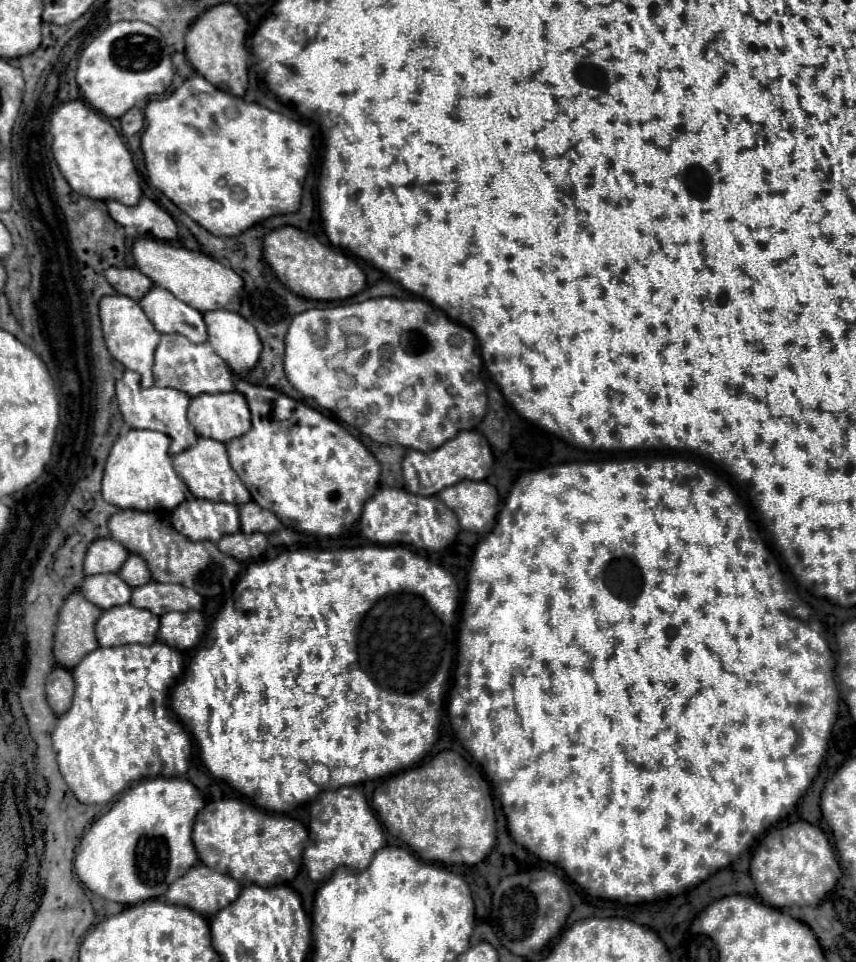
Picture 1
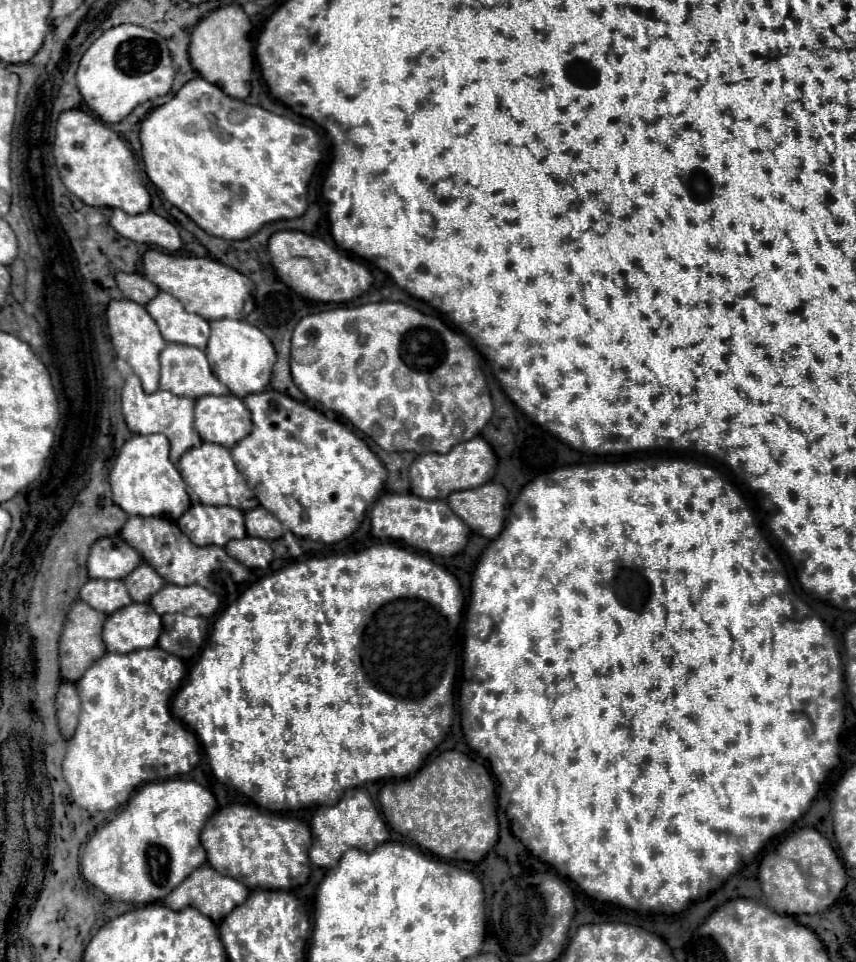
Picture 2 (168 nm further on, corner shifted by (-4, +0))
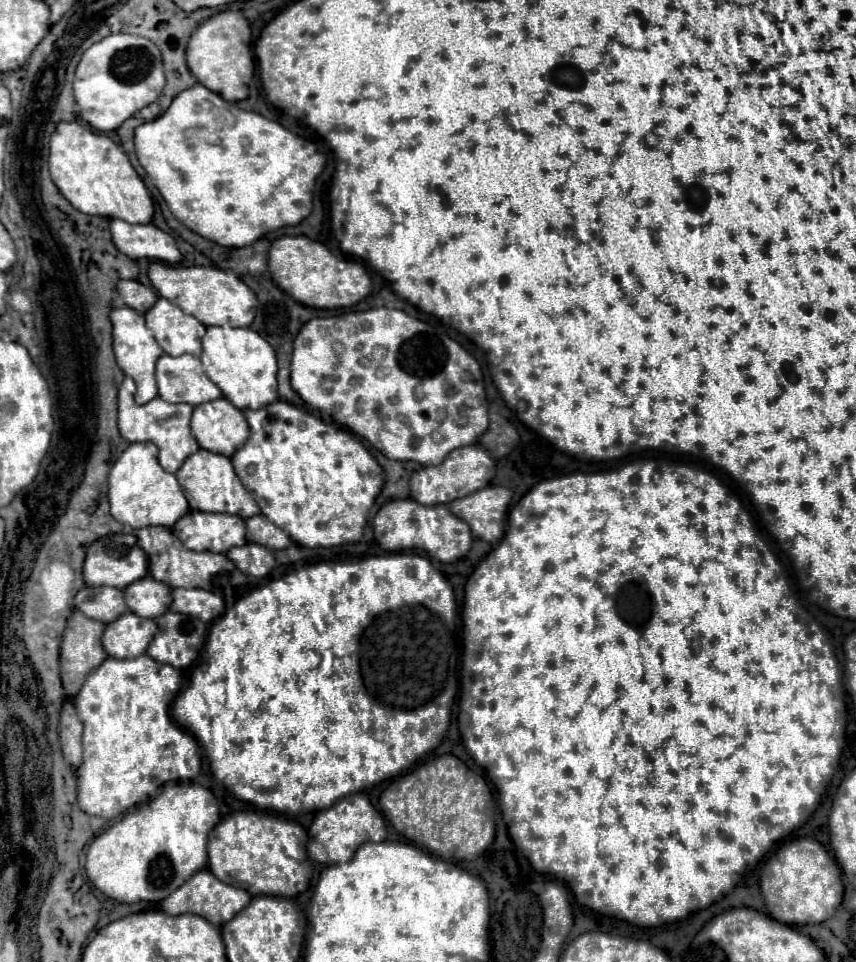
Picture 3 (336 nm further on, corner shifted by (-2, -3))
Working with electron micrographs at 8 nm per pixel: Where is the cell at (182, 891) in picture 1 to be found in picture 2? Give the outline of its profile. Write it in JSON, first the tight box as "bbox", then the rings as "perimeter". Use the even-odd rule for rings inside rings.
{"bbox":[163,864,249,924],"perimeter":[[[203,864],[199,866],[189,878],[183,880],[183,884],[179,884],[165,900],[163,904],[171,910],[181,910],[185,906],[193,906],[197,908],[199,912],[203,912],[205,916],[209,916],[215,924],[219,924],[223,920],[223,916],[227,916],[233,908],[237,908],[239,904],[243,904],[249,896],[249,888],[235,880],[235,878],[229,878],[229,876],[221,876],[219,872],[215,872],[209,864]]]}

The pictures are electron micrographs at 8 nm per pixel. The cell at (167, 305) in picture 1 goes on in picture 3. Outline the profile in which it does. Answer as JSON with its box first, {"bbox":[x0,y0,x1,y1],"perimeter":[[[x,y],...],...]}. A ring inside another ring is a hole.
{"bbox":[145,297,205,355],"perimeter":[[[159,297],[157,303],[145,313],[145,321],[167,355],[201,355],[205,325],[201,325],[193,315],[183,313],[171,301]]]}

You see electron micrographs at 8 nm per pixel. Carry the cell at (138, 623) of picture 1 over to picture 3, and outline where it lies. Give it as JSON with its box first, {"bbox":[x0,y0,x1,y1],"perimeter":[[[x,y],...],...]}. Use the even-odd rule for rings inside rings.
{"bbox":[103,611,157,659],"perimeter":[[[129,611],[105,627],[103,647],[109,657],[133,659],[147,651],[157,631],[155,619],[139,617]]]}

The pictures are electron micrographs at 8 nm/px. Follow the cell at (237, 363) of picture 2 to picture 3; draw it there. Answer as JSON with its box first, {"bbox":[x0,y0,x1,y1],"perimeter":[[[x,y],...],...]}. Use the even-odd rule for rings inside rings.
{"bbox":[201,327,277,409],"perimeter":[[[207,327],[201,363],[207,377],[223,391],[223,397],[239,409],[265,407],[265,403],[273,403],[273,399],[277,399],[275,351],[259,333],[247,327]]]}

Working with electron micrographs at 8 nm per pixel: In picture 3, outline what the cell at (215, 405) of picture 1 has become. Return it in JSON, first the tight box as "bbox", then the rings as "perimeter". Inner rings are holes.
{"bbox":[191,397,249,457],"perimeter":[[[221,397],[193,409],[191,431],[199,447],[231,457],[249,437],[249,423],[241,409]]]}

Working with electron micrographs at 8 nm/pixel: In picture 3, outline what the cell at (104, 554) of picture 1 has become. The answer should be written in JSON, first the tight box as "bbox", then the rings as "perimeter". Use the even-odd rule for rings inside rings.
{"bbox":[83,533,147,589],"perimeter":[[[115,533],[103,539],[97,539],[87,549],[87,559],[83,565],[83,577],[89,587],[109,585],[117,589],[125,589],[129,583],[147,575],[147,555],[137,547],[137,539],[131,533]]]}

